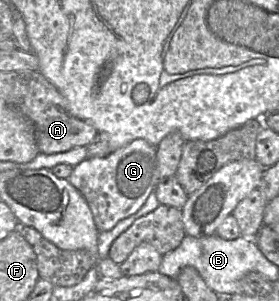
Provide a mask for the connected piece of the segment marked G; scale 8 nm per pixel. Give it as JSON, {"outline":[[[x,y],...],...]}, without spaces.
{"outline":[[[136,139],[106,157],[86,158],[73,167],[68,181],[82,194],[99,232],[111,230],[120,220],[136,213],[159,183],[157,149],[144,139]]]}

